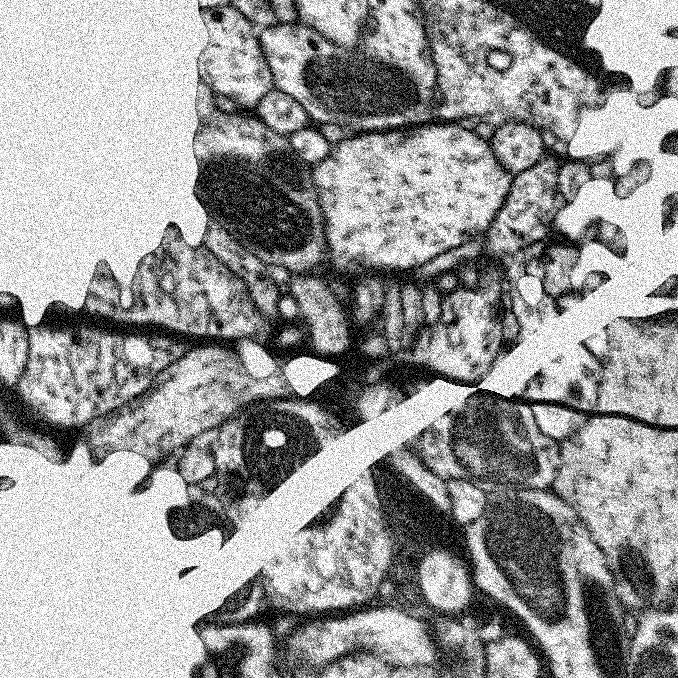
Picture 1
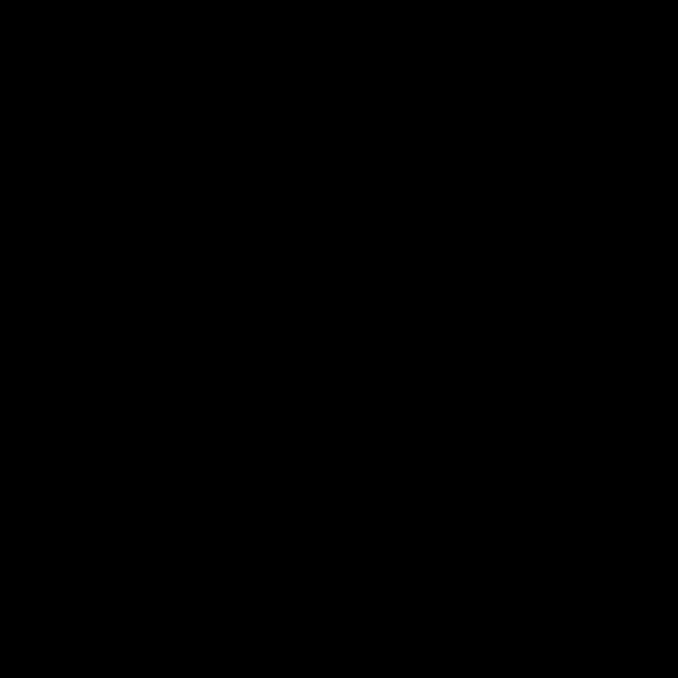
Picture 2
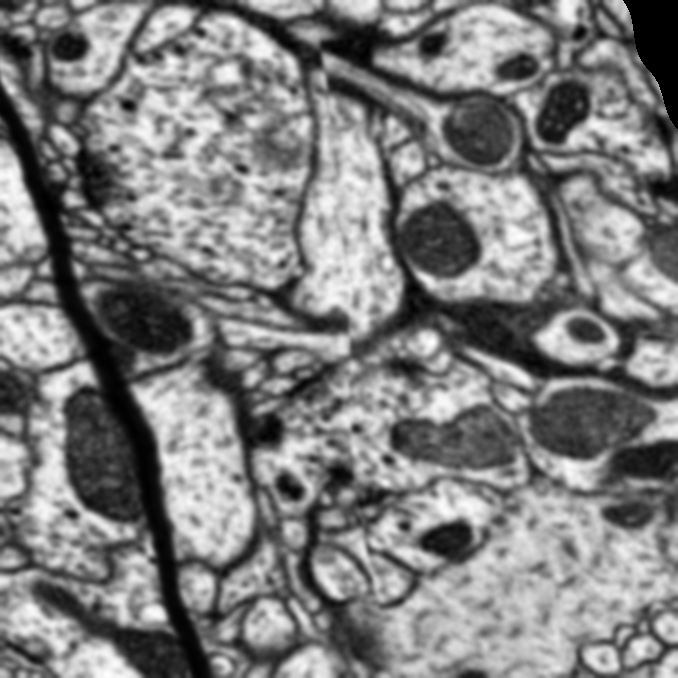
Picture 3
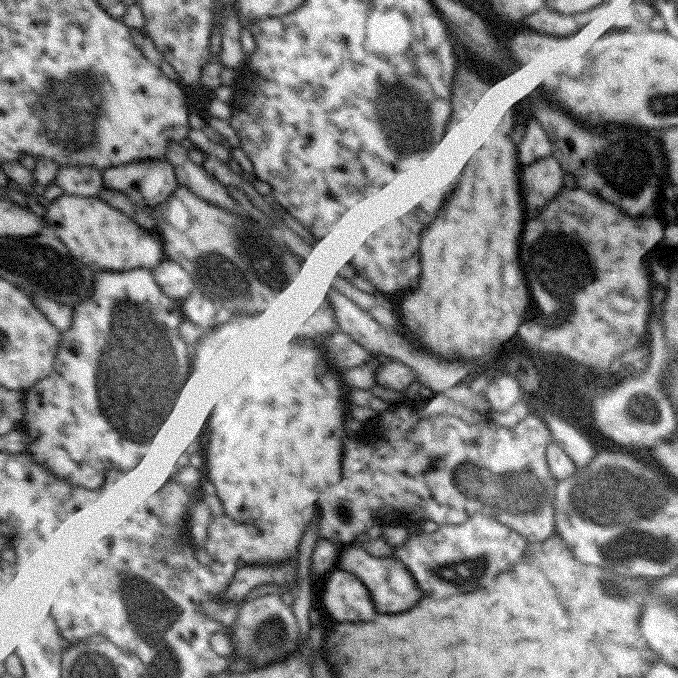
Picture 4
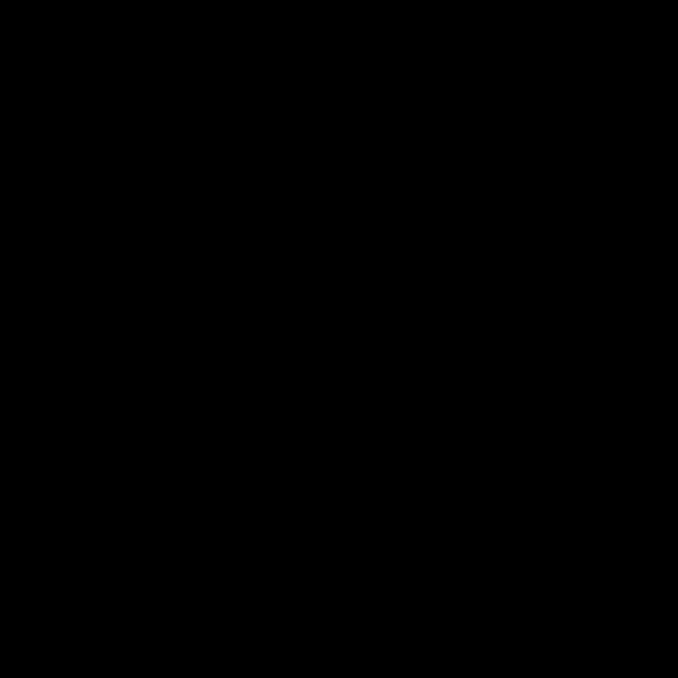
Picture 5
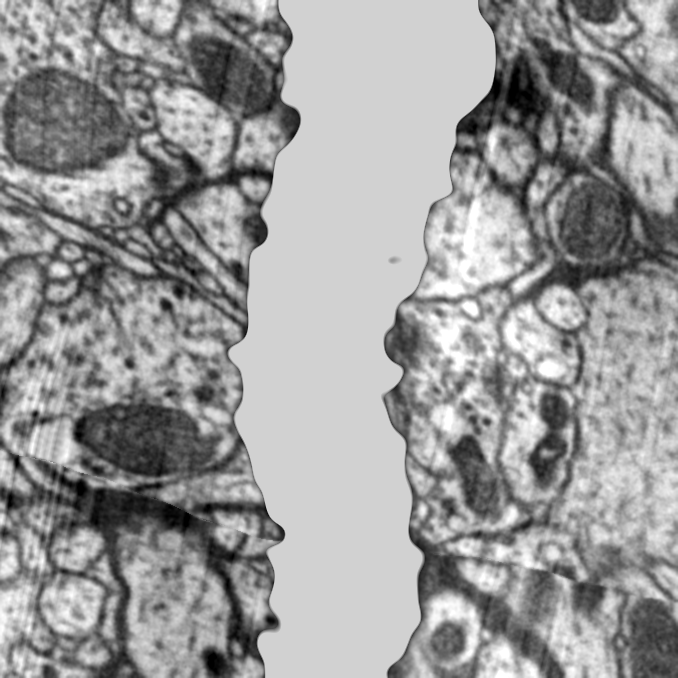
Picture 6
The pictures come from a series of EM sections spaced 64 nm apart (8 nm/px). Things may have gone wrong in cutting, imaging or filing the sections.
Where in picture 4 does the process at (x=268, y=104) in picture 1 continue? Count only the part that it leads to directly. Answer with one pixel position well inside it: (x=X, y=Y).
(x=175, y=281)

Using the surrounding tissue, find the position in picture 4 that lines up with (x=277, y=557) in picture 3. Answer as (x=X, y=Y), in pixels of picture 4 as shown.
(x=302, y=564)

